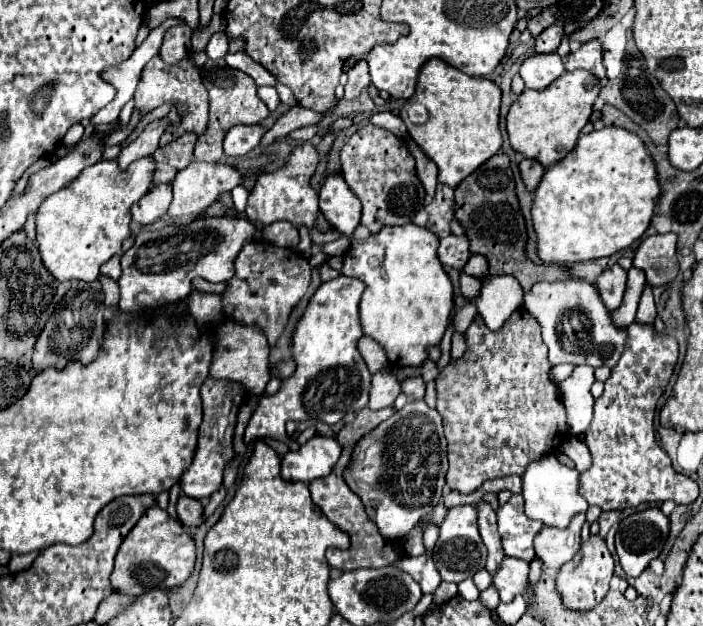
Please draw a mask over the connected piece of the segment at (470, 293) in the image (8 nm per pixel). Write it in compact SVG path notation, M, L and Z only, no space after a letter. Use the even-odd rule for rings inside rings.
M461 273L461 291L467 299L475 299L481 293L481 283L477 279L471 279L469 275Z

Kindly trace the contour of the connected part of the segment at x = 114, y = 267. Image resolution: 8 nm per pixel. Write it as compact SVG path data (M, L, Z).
M115 255L115 259L109 259L103 267L101 267L101 275L111 277L113 281L117 281L121 277L121 265L119 265L119 255Z

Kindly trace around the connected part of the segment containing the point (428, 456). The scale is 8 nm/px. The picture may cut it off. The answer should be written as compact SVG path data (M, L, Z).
M419 399L407 403L401 411L395 411L391 419L377 425L355 445L353 463L345 471L345 479L347 485L359 495L359 499L367 507L371 519L375 519L379 531L383 531L383 535L387 535L389 539L401 539L415 525L419 525L419 521L427 517L437 503L441 503L441 493L447 473L447 457L443 455L445 455L445 439L443 439L441 415L435 409L429 409L423 399Z

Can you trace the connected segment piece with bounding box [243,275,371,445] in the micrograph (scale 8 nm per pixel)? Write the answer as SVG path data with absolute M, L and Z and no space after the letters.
M339 275L337 279L331 279L327 283L321 283L315 295L309 301L309 307L305 309L303 317L299 319L295 333L293 333L293 359L297 363L297 371L281 383L281 389L275 395L261 395L259 405L253 411L243 441L249 445L255 439L277 439L285 441L285 423L289 419L293 421L307 421L307 419L319 419L323 423L339 423L347 413L357 413L369 403L369 385L371 385L371 373L367 371L367 365L363 363L363 357L359 355L357 341L363 337L361 317L359 317L359 303L361 295L365 291L365 283L359 279L349 279Z

